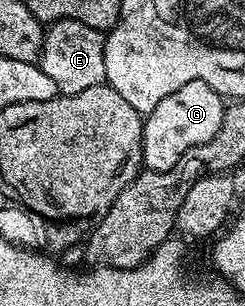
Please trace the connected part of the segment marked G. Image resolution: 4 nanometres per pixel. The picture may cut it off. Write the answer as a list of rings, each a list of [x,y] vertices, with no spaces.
[[[199,79],[180,85],[176,93],[168,93],[156,109],[149,111],[142,124],[142,162],[145,170],[167,171],[180,161],[185,151],[204,145],[204,141],[212,141],[212,137],[216,137],[216,129],[220,129],[223,110],[223,96]]]

